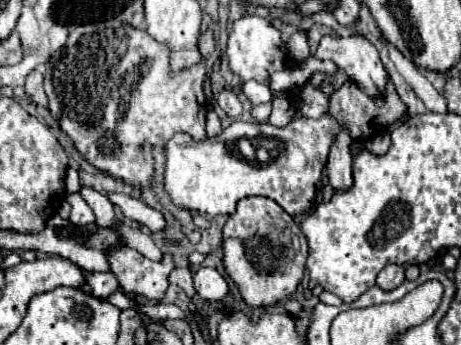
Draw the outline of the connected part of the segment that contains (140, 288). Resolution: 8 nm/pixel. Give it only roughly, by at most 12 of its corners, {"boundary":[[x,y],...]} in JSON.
{"boundary":[[130,247],[108,251],[122,291],[158,301],[172,257],[156,263]]}

